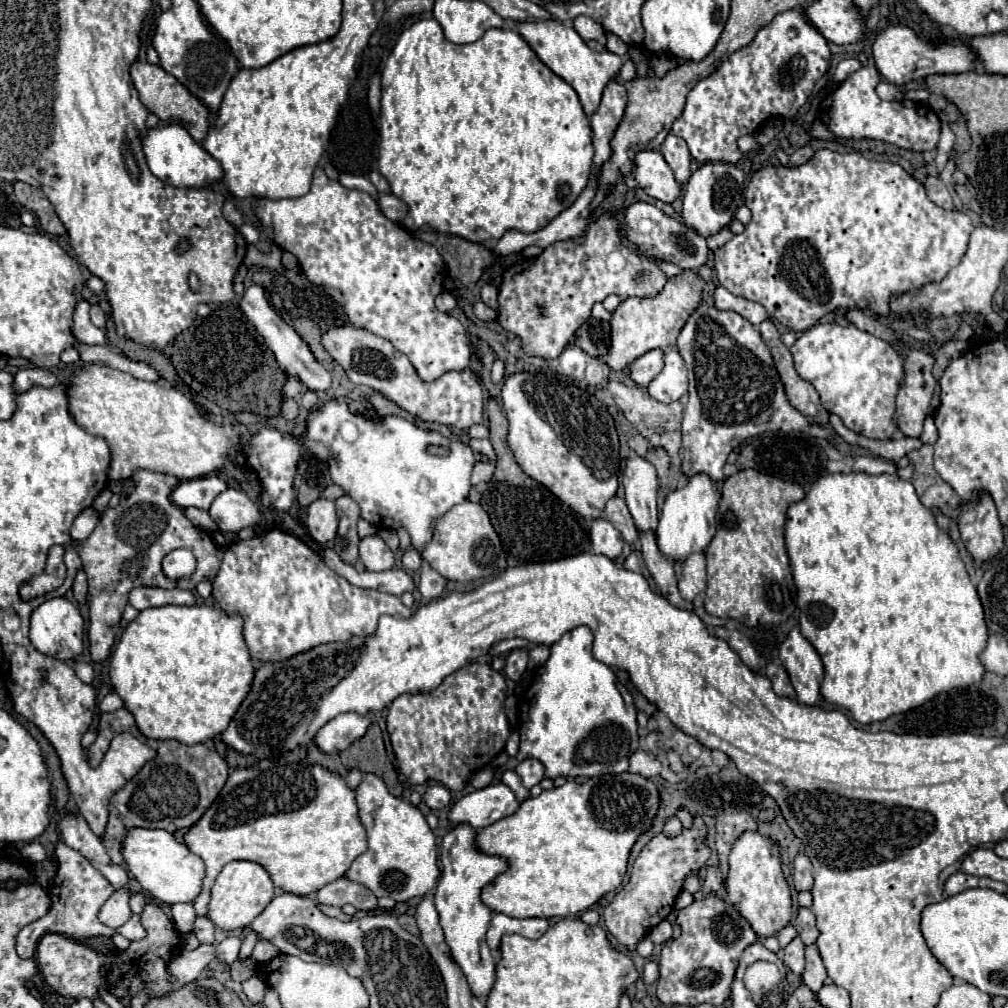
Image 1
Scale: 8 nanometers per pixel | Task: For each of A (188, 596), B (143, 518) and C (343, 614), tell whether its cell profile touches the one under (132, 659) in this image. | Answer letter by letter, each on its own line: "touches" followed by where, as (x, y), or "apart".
A: touches (168, 604)
B: touches (112, 648)
C: touches (241, 629)

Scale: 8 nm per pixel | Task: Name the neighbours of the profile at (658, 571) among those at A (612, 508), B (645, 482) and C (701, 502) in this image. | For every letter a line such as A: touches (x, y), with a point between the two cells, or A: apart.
A: touches (638, 537)
B: touches (646, 529)
C: touches (660, 550)

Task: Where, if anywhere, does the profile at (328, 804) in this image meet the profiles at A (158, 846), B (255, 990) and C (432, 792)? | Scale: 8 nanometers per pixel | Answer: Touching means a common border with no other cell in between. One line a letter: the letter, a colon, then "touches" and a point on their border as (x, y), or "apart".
A: touches (204, 867)
B: apart
C: apart

